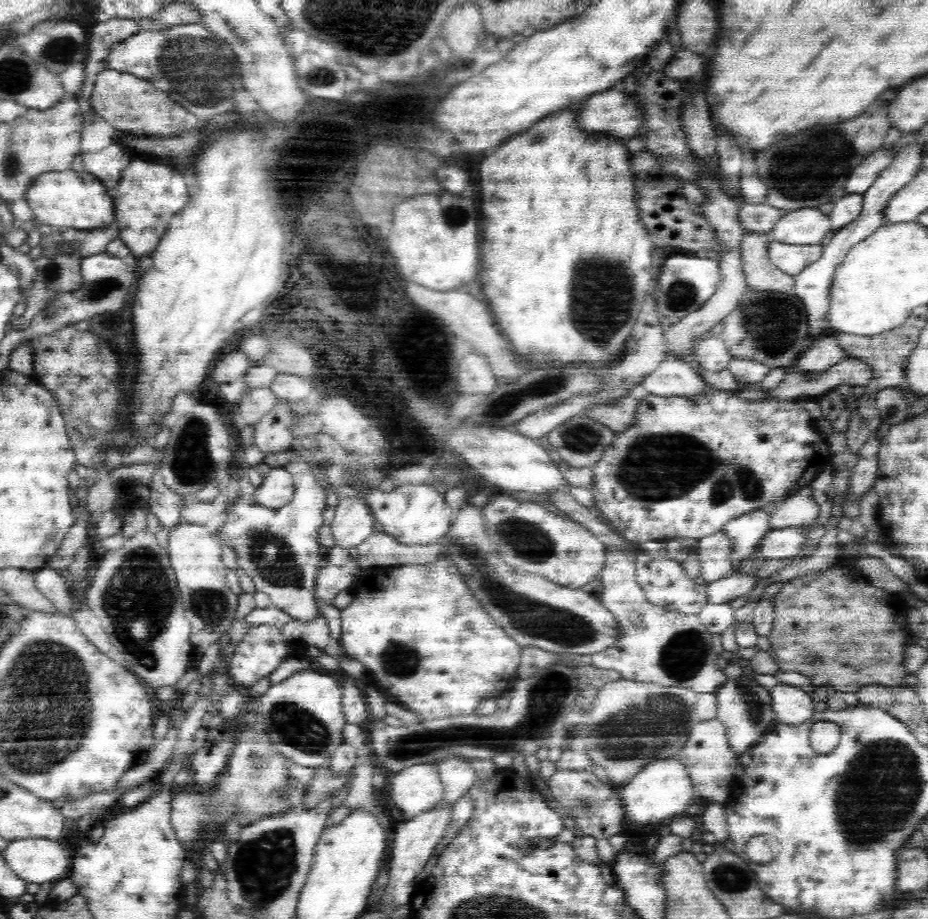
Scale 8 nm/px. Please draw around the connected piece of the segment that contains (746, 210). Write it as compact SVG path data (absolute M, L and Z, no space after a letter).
M743 203L739 207L738 220L745 232L769 234L786 210L774 208L769 204Z

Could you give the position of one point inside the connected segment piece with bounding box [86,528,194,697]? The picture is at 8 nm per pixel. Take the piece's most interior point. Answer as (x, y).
(134, 592)

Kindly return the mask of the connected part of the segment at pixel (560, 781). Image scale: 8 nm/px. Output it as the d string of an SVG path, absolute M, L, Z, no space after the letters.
M557 770L547 782L551 796L560 802L563 814L575 824L582 834L609 839L614 834L624 833L620 824L624 807L618 789L602 783L592 772L586 770Z

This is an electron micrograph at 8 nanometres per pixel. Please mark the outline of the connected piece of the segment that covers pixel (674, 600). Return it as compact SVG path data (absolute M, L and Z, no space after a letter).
M646 552L638 554L635 559L637 582L644 590L645 599L651 604L662 606L671 611L680 611L684 614L697 614L708 604L706 584L696 584L683 569L682 557L650 558Z

